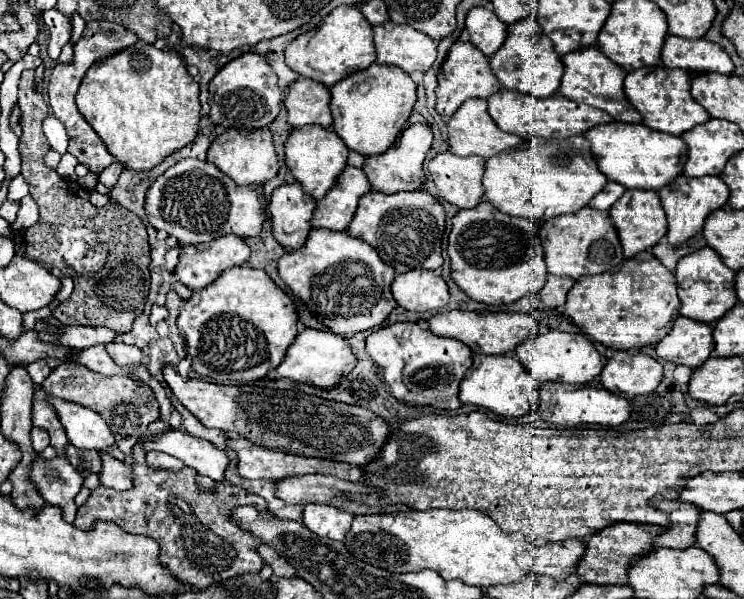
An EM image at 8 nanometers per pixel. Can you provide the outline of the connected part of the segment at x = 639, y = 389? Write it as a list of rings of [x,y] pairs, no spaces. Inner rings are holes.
[[[615,351],[601,371],[601,385],[625,399],[645,395],[657,389],[663,367],[649,355]]]

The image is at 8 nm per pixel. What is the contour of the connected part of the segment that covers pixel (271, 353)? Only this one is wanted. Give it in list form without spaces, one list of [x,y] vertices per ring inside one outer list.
[[[241,265],[221,273],[221,277],[213,285],[195,291],[193,297],[185,301],[185,305],[181,307],[177,327],[185,339],[185,349],[193,359],[195,373],[213,379],[213,383],[243,385],[249,381],[263,379],[283,361],[287,347],[297,337],[297,321],[299,317],[291,297],[285,291],[281,291],[267,273],[261,273],[261,269]]]

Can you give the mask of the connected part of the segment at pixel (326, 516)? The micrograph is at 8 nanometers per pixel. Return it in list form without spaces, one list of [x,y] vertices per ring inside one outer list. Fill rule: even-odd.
[[[305,505],[303,523],[319,537],[329,537],[343,541],[347,531],[351,529],[355,515],[341,511],[331,505]]]

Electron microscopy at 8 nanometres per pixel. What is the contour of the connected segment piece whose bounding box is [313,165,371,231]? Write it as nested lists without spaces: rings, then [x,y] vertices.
[[[347,165],[339,175],[335,187],[317,201],[313,213],[313,227],[323,227],[331,231],[345,231],[357,211],[357,201],[371,191],[367,175],[359,167]]]

